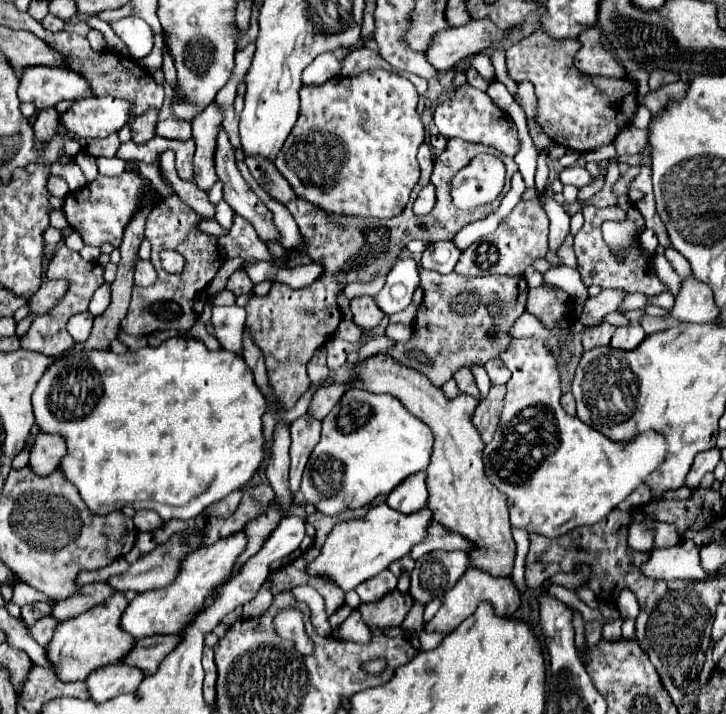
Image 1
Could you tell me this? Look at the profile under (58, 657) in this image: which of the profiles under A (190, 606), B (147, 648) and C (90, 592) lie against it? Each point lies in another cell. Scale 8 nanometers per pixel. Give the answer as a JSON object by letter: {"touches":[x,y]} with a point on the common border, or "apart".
{"A":{"touches":[122,625]},"B":{"touches":[130,651]},"C":{"touches":[89,608]}}

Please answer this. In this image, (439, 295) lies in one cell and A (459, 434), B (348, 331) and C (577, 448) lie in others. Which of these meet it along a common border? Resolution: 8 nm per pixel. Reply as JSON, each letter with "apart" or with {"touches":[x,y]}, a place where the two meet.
{"A":{"touches":[428,378]},"B":"apart","C":{"touches":[505,348]}}

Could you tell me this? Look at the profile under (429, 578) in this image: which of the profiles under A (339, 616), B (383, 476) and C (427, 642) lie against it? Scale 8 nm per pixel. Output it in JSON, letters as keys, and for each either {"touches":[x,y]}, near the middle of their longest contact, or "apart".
{"A":"apart","B":"apart","C":"apart"}

